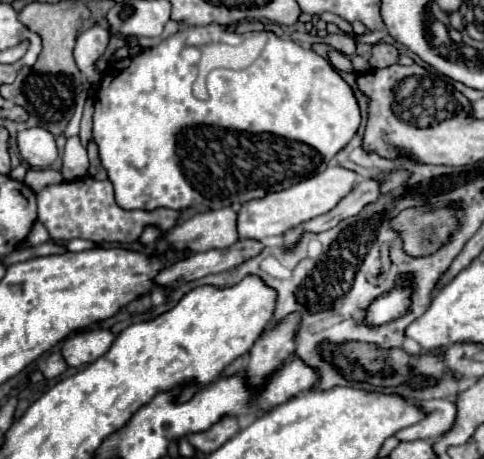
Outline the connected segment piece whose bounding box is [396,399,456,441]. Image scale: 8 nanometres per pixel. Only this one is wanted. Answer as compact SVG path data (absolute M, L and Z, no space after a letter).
M448 399L424 401L424 409L426 409L426 419L396 433L396 437L400 441L436 439L454 427L454 421L456 421L456 403L454 401L448 401Z

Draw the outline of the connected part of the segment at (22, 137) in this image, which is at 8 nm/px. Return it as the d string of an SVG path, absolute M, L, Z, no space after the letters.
M32 127L32 129L20 131L18 149L20 149L24 161L28 161L32 167L40 167L40 169L50 167L58 157L56 137L48 129L42 129L42 127Z

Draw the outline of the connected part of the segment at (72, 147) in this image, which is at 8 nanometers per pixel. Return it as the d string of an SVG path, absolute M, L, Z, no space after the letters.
M68 137L66 141L66 149L64 149L64 157L62 157L62 175L64 181L74 181L86 175L88 171L88 155L84 145L80 143L80 137Z

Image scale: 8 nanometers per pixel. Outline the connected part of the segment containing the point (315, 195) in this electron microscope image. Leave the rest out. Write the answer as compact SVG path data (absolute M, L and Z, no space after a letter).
M328 167L326 171L322 171L310 179L304 179L288 189L266 193L262 199L250 199L250 201L242 203L238 217L236 217L238 237L261 241L264 237L282 235L286 229L296 227L296 225L312 219L314 215L322 215L322 213L330 211L344 195L348 195L352 191L354 181L356 181L356 173L342 169L342 167Z

